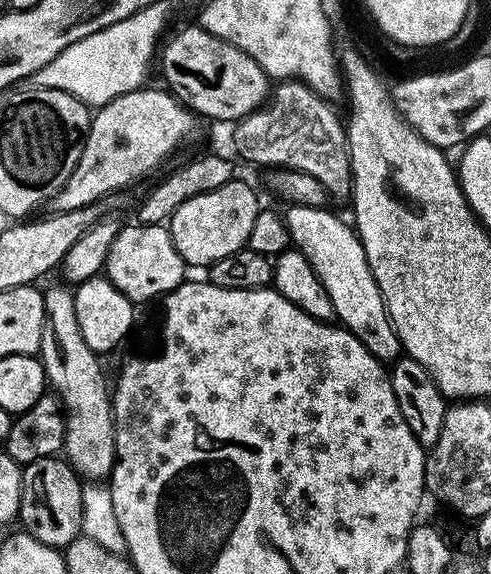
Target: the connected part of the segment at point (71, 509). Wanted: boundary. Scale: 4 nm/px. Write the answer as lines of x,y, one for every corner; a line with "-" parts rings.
54,455
23,465
18,520
24,523
23,531
27,535
57,550
67,548
81,535
84,526
84,488
81,477
67,459

